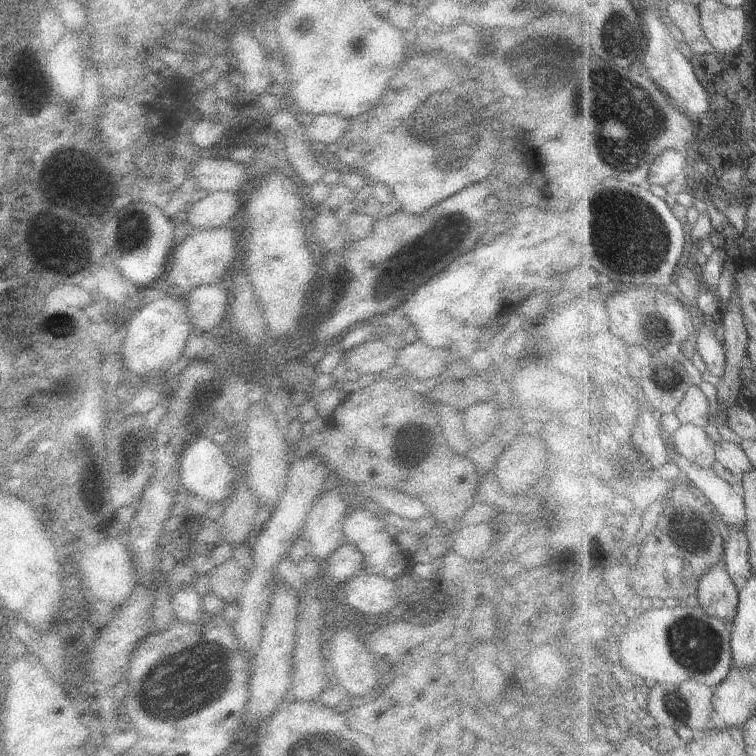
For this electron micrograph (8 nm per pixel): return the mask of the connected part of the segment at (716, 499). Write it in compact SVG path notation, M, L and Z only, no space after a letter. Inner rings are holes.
M688 457L678 458L682 470L692 478L692 482L704 490L704 494L718 506L724 522L730 528L747 528L747 502L745 490L728 478L722 478L714 468L703 467Z

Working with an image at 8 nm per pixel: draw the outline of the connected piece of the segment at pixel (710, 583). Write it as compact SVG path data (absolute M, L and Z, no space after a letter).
M720 561L703 574L698 597L708 614L733 624L739 614L741 591L728 572L725 561Z

